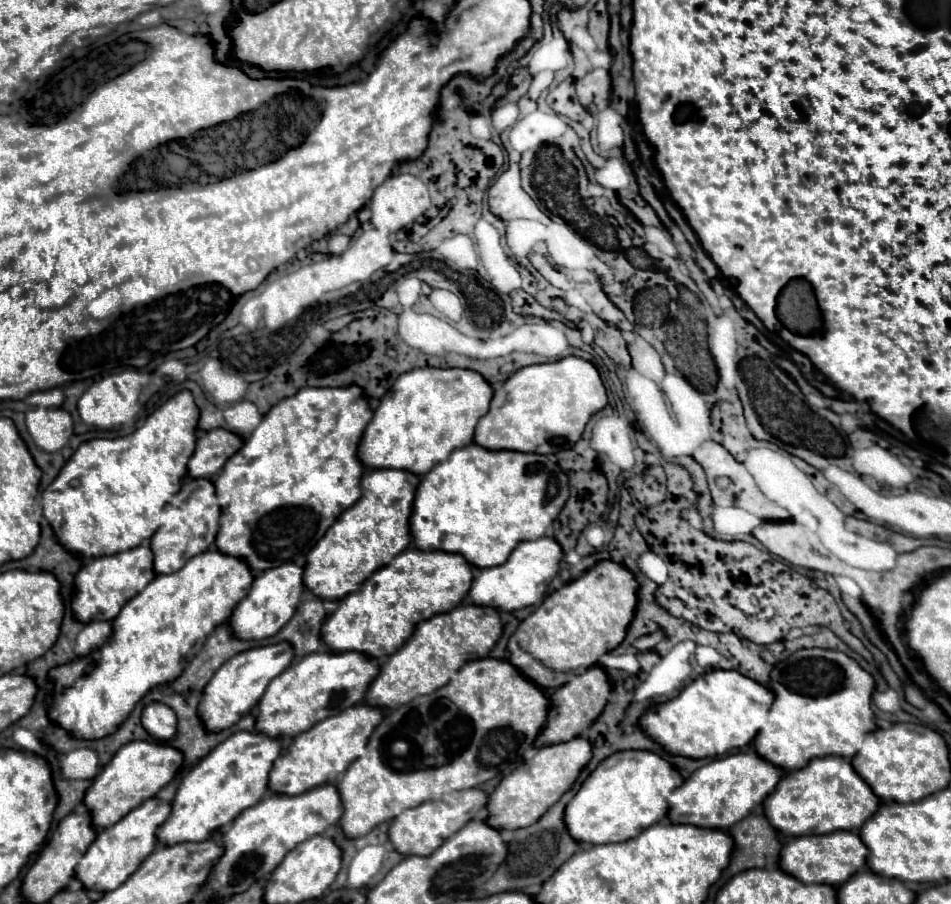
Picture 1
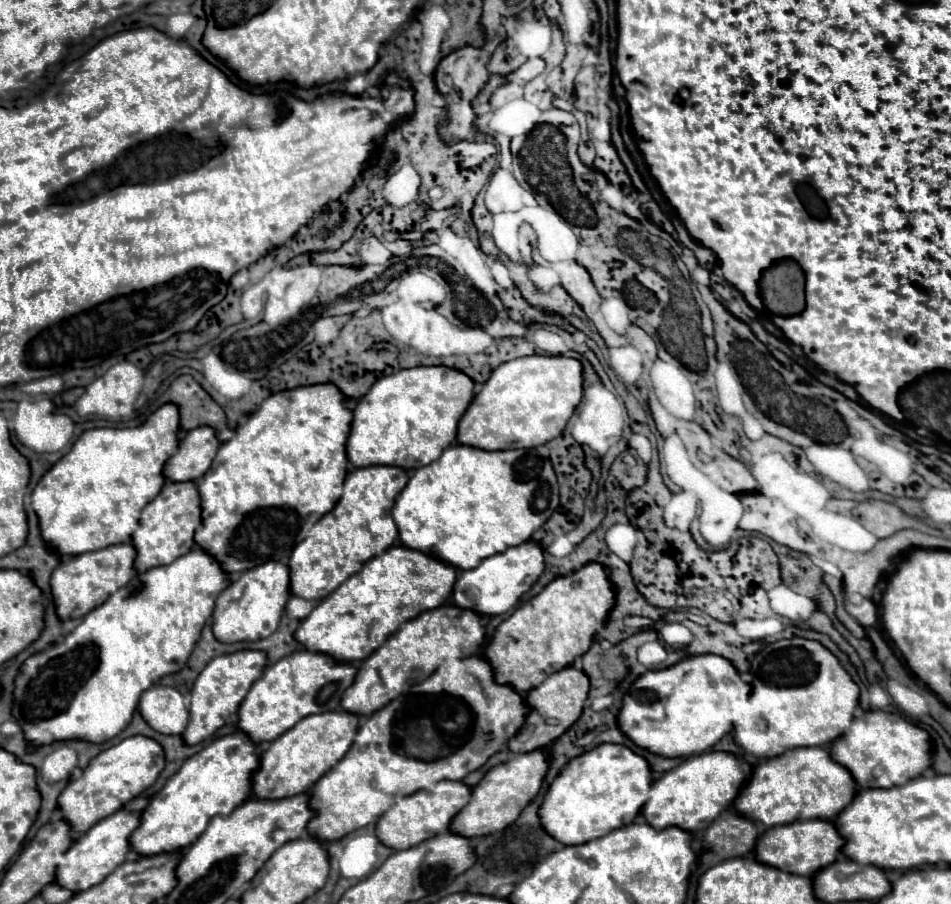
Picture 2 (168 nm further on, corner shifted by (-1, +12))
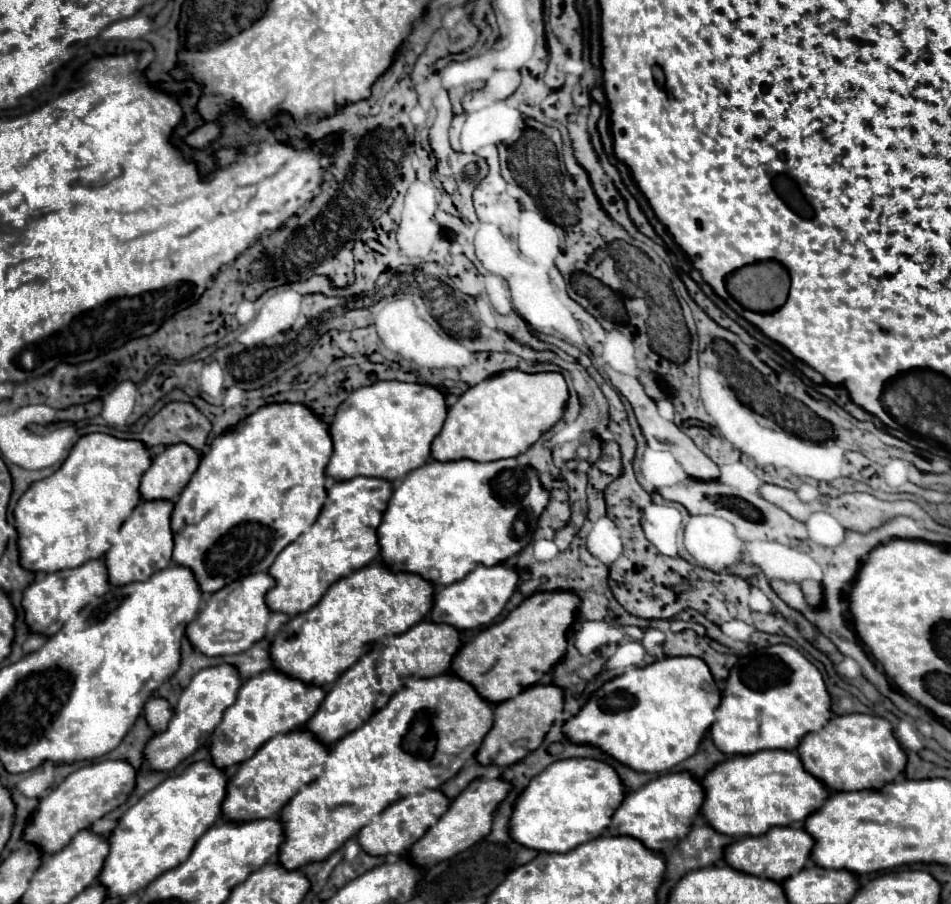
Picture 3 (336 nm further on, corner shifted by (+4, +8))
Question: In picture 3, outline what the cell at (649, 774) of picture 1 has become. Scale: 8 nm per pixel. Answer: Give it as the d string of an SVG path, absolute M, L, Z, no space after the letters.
M595 758L557 760L535 776L519 796L511 824L513 840L545 852L569 852L605 834L623 798L623 780L611 764Z

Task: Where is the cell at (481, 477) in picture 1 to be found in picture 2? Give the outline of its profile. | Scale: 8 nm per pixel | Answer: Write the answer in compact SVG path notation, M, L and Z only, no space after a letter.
M454 444L436 462L412 474L394 502L392 518L404 548L434 556L458 570L470 570L492 554L528 542L556 508L556 476L536 450L486 452Z

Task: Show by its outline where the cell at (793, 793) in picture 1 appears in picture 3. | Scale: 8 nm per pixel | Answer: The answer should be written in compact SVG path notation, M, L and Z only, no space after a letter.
M761 750L749 756L733 756L727 762L715 766L703 778L703 784L705 784L705 808L701 808L703 816L707 818L709 824L713 824L713 828L735 838L761 836L773 826L803 826L803 822L813 812L817 812L829 798L829 788L803 768L799 754L785 750Z

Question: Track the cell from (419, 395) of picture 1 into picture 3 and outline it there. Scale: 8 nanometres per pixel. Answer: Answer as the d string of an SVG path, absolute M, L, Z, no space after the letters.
M375 382L371 386L351 392L351 396L337 408L335 420L331 422L333 456L327 464L325 474L337 480L349 480L353 476L377 476L389 482L405 478L413 468L419 468L431 458L431 444L441 432L447 418L447 400L443 390L431 384L417 382Z

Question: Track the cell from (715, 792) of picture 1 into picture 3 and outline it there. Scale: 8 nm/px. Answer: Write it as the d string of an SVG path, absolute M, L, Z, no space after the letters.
M673 772L647 782L643 788L629 792L611 820L611 834L625 834L639 838L647 848L665 852L673 848L691 832L693 820L701 814L705 802L705 788L699 778L689 772Z

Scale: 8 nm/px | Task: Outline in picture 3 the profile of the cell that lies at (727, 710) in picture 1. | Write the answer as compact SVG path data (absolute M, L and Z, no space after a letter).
M665 658L649 666L629 666L621 676L599 688L581 712L565 724L565 734L575 744L593 744L615 760L639 772L667 772L679 762L691 758L709 732L713 714L721 704L721 690L717 688L709 666L701 658Z

